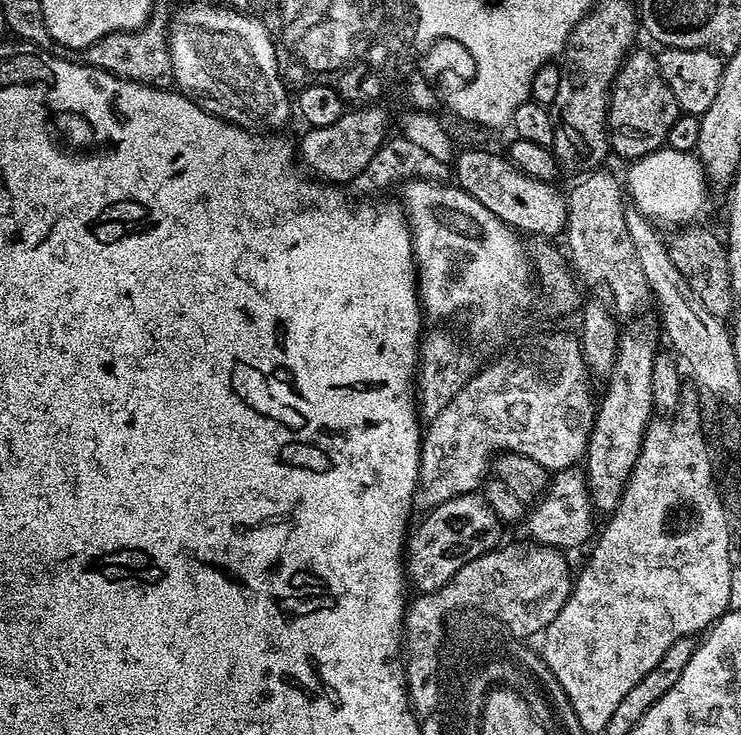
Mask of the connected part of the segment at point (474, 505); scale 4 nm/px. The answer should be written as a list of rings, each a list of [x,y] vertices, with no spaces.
[[[479,491],[467,492],[461,496],[450,498],[439,504],[437,508],[431,509],[425,516],[428,517],[417,528],[415,525],[411,529],[406,540],[406,576],[411,587],[413,584],[420,591],[417,593],[433,594],[439,592],[443,582],[449,581],[450,578],[458,574],[468,562],[493,551],[501,543],[500,527],[502,527],[502,521],[497,516],[496,511],[492,509],[492,505],[488,503],[488,499]]]

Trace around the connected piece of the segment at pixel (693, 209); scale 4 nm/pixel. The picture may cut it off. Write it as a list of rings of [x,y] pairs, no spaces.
[[[670,147],[657,148],[655,152],[640,157],[631,165],[628,172],[628,184],[626,180],[626,192],[631,203],[647,220],[655,222],[657,225],[676,224],[672,226],[688,226],[704,212],[704,207],[708,204],[708,191],[710,185],[704,175],[704,168],[699,159],[691,152],[679,152]]]

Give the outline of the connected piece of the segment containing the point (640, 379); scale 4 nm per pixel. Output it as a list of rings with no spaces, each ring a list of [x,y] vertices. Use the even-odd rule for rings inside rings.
[[[636,318],[623,325],[620,339],[616,342],[616,361],[607,377],[608,390],[604,397],[599,397],[596,420],[592,424],[592,433],[588,439],[586,453],[586,475],[588,490],[597,513],[611,514],[620,505],[620,499],[628,480],[632,477],[634,466],[638,462],[638,454],[642,450],[644,435],[648,424],[654,419],[654,407],[651,396],[651,379],[653,377],[654,358],[658,353],[656,343],[662,340],[662,332],[657,321]]]

